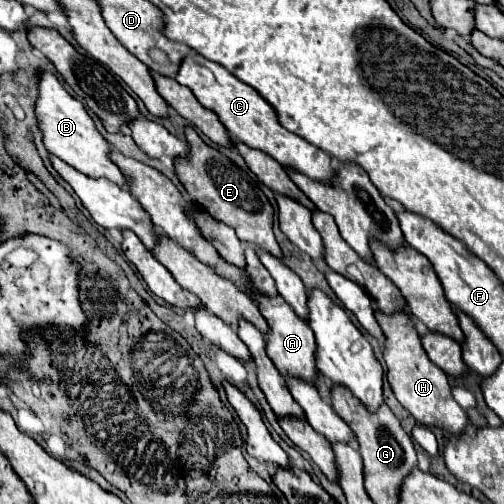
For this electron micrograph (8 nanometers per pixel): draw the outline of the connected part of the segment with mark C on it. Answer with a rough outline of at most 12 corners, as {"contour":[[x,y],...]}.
{"contour":[[186,55],[176,75],[244,145],[324,183],[332,157],[288,133],[222,65]]}

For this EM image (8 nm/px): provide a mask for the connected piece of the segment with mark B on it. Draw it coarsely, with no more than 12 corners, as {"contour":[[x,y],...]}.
{"contour":[[42,73],[36,115],[52,155],[128,183],[86,107]]}

